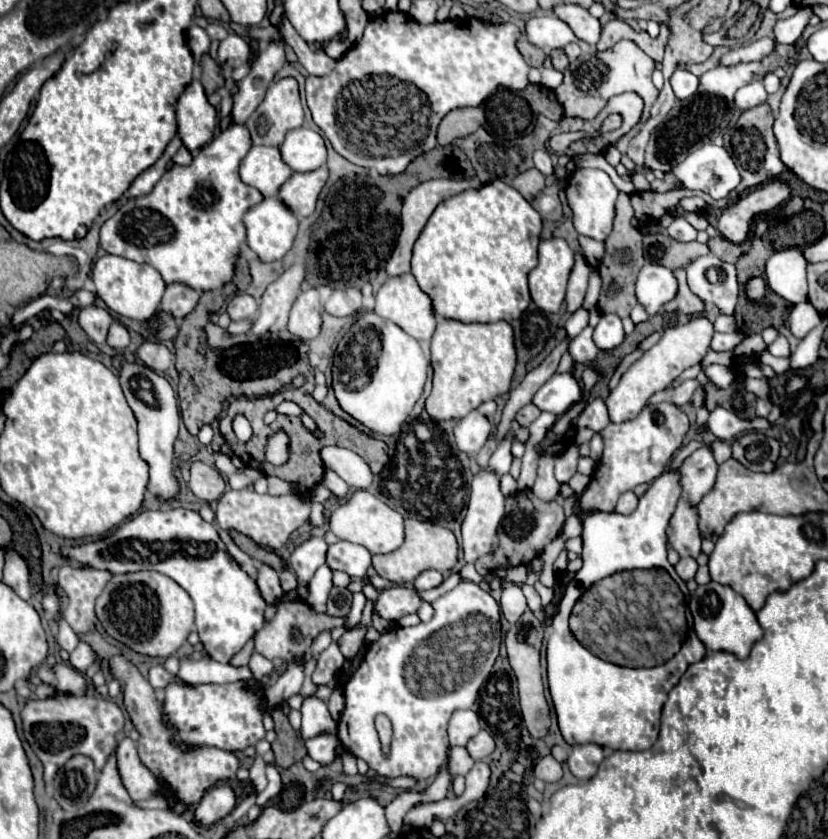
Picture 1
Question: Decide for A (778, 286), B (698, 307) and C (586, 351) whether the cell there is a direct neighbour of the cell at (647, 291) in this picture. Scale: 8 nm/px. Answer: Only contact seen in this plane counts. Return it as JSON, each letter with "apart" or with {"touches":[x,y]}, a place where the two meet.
{"A":"apart","B":{"touches":[677,290]},"C":"apart"}

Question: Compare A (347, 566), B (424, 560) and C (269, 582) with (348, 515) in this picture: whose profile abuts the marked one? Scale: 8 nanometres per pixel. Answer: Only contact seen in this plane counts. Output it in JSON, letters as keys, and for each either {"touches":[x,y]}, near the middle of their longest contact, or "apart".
{"A":{"touches":[357,543]},"B":{"touches":[398,546]},"C":"apart"}

